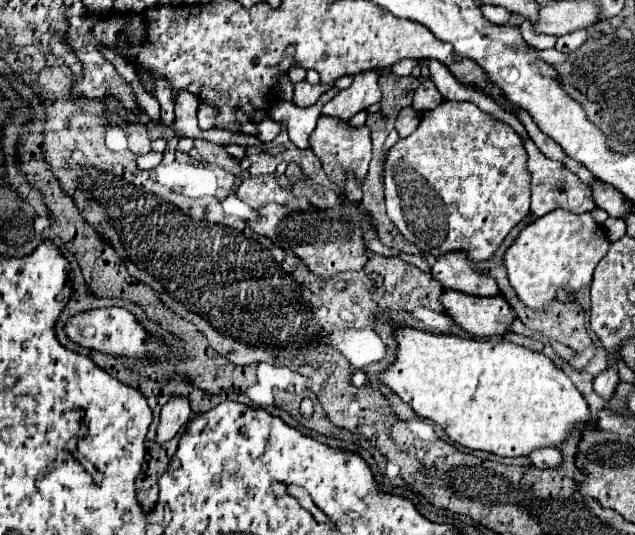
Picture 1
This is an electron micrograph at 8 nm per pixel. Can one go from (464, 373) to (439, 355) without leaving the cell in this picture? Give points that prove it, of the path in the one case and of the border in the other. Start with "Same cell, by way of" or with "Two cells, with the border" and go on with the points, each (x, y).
Same cell, by way of (452, 364)

